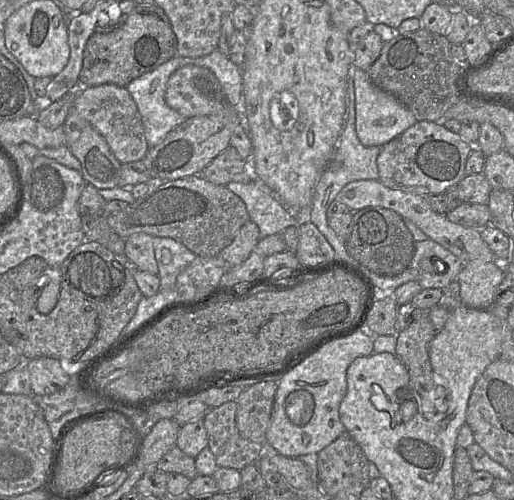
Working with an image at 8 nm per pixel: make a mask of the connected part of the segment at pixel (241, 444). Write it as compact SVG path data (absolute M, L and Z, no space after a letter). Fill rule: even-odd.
M226 402L209 409L203 421L207 431L208 447L215 456L216 465L242 470L263 456L263 444L240 436L236 426L237 403Z

